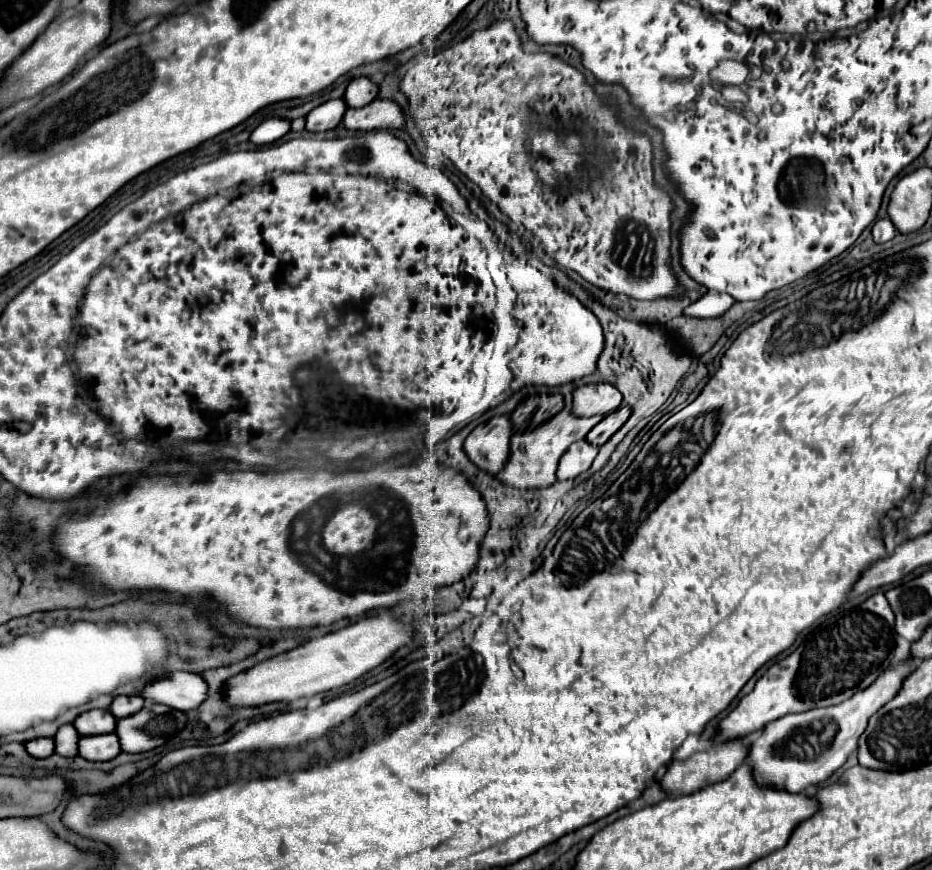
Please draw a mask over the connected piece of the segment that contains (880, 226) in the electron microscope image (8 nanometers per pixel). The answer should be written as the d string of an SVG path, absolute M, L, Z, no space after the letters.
M890 218L878 220L878 222L874 224L874 228L872 228L872 236L874 236L874 242L876 242L876 244L884 244L884 242L892 240L894 234L896 234L896 226L892 224Z

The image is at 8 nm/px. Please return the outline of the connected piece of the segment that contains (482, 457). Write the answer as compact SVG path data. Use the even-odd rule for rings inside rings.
M494 416L492 420L474 428L464 442L464 450L480 470L498 474L510 456L512 434L514 430L510 418Z

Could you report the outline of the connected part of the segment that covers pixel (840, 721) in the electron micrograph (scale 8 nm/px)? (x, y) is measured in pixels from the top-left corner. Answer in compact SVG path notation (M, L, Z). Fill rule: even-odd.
M908 656L880 674L868 688L856 692L838 706L788 714L770 722L750 744L750 760L752 766L756 766L756 778L760 778L760 782L772 782L772 786L784 786L786 790L804 790L810 784L826 780L846 762L850 752L856 750L858 738L868 726L868 718L898 694L896 690L902 688L904 678L908 678L914 668L916 662Z

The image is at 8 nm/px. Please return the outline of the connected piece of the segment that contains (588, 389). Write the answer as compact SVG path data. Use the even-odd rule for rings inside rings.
M584 384L574 390L576 416L608 416L622 406L622 394L612 384Z

